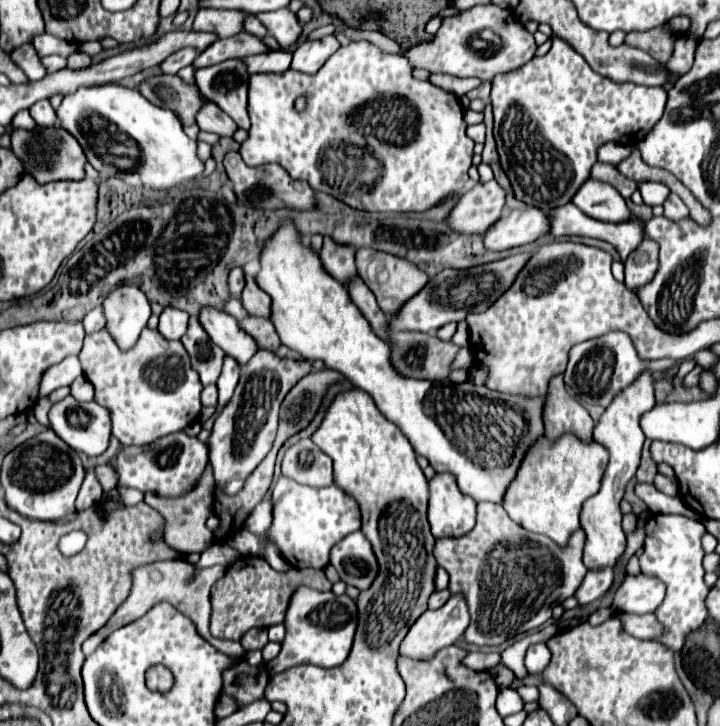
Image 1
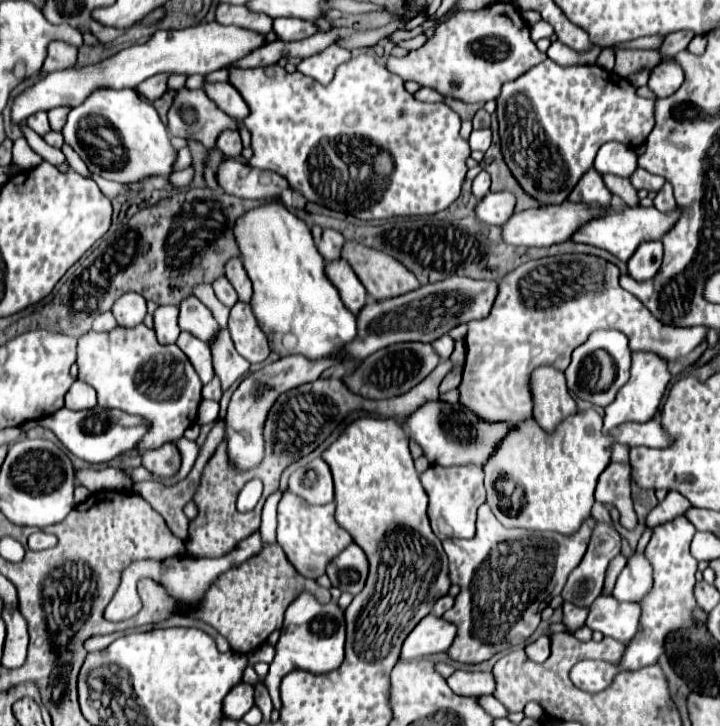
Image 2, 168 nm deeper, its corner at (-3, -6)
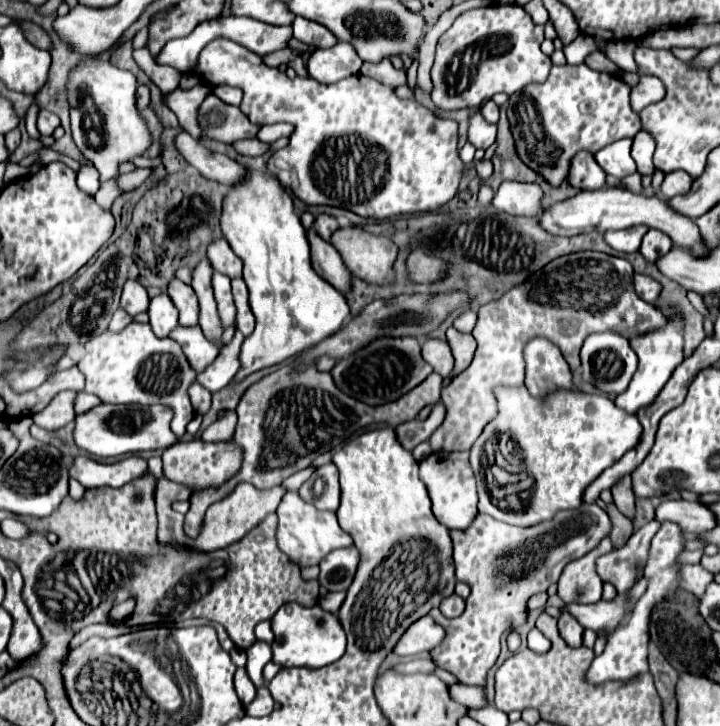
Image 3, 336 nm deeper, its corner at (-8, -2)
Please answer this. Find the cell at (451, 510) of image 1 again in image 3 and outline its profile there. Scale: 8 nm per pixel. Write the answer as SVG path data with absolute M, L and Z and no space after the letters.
M434 452L420 462L420 478L428 488L432 512L448 530L466 530L478 514L476 478L468 458L470 452Z

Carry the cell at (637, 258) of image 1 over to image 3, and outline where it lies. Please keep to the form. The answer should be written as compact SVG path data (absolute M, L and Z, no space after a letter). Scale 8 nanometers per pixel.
M648 230L646 236L642 238L642 244L640 244L640 254L644 256L646 262L650 264L656 264L658 258L662 258L664 254L668 254L672 248L672 240L668 234L660 232L660 230Z

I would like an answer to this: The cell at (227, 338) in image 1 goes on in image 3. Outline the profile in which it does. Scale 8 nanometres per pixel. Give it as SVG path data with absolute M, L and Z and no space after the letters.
M172 280L172 286L168 286L168 296L180 312L180 326L196 326L200 318L200 304L194 290L180 280Z

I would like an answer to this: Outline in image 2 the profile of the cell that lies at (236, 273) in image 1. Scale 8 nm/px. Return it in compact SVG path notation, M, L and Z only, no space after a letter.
M223 276L223 278L217 278L217 280L213 282L213 290L215 290L215 296L219 298L219 302L225 304L227 308L231 308L231 306L237 302L237 294L235 294L233 286L227 282L225 276Z

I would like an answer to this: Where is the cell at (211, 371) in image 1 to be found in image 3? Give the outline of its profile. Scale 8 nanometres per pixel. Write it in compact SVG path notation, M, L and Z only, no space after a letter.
M178 326L176 330L172 330L170 338L180 342L188 362L192 362L192 368L196 372L206 370L206 366L210 366L216 360L216 356L218 356L216 346L210 340L204 338L200 326L190 326L190 328Z

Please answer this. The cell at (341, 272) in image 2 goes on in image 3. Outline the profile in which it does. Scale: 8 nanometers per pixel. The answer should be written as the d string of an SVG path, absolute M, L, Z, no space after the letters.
M308 232L310 248L312 248L312 266L314 270L330 282L336 290L342 294L348 294L352 290L352 272L344 266L344 260L340 258L340 252L330 244L324 242L316 232Z

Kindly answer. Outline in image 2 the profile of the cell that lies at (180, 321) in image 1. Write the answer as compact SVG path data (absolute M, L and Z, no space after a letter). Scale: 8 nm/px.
M159 306L155 312L153 312L153 330L157 334L157 340L159 344L171 344L177 340L179 336L179 326L177 326L177 316L179 316L179 310L175 306Z

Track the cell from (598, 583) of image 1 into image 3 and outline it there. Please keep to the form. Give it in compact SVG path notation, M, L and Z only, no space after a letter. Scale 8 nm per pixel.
M562 610L560 618L558 618L558 630L560 630L562 638L570 646L580 646L582 644L582 632L584 632L584 628L580 626L580 622L568 610Z

